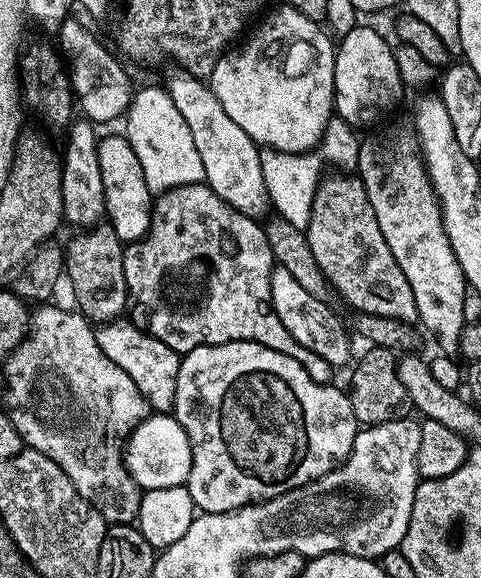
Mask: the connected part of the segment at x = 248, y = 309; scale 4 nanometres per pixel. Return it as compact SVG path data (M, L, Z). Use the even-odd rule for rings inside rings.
M206 182L181 185L180 187L174 187L162 192L154 200L151 208L151 224L145 238L138 239L135 243L128 243L123 249L130 322L134 323L137 327L143 328L153 337L157 337L157 341L165 341L165 345L169 345L169 349L180 353L186 353L198 347L208 347L209 345L221 345L222 343L250 339L252 343L260 343L277 353L285 353L285 357L293 357L293 361L300 363L305 369L305 373L309 373L309 377L313 377L313 381L331 383L333 369L329 365L329 361L325 361L325 357L317 357L317 353L313 353L309 349L302 347L297 341L293 341L293 333L289 333L289 329L285 329L285 325L281 325L281 317L277 317L277 313L273 309L271 304L271 270L277 264L273 253L270 251L269 241L266 240L264 228L259 223L258 225L255 223L258 222L252 216L243 215L237 209L229 206L225 201L221 201L221 197L217 197L217 193L213 193L213 189L207 186Z

